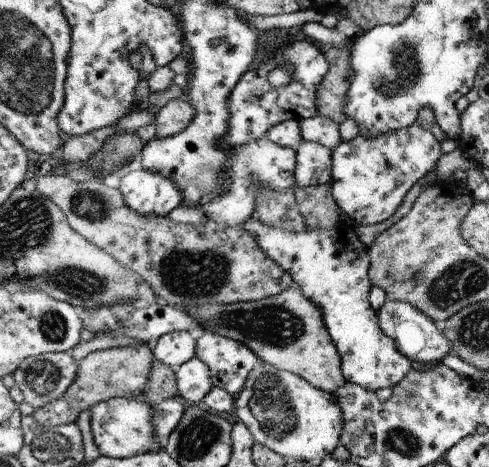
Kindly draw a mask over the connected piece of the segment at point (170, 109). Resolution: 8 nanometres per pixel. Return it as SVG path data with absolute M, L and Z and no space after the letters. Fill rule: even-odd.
M185 97L169 101L155 116L155 138L168 139L183 132L191 125L194 114L195 110Z

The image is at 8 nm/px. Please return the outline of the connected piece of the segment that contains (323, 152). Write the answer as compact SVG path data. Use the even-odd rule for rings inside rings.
M304 141L297 147L297 151L295 189L331 183L334 150L328 149L326 145Z

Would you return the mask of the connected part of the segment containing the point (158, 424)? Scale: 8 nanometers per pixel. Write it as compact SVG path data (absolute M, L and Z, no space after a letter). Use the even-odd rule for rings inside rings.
M177 396L151 406L152 419L155 422L155 436L163 443L166 443L175 429L179 427L186 405Z

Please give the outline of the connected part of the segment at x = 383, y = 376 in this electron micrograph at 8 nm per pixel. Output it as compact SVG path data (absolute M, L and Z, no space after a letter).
M256 216L244 224L247 232L254 233L260 248L280 266L292 274L295 280L294 286L315 302L323 312L323 320L327 326L327 332L339 350L342 358L342 372L347 382L359 385L376 393L385 387L394 387L401 382L411 370L411 362L404 354L401 354L395 346L394 340L386 337L381 332L377 312L372 309L368 301L372 284L368 277L369 255L366 246L360 242L360 238L352 228L344 227L341 230L307 230L305 232L287 232L281 229L262 225Z

